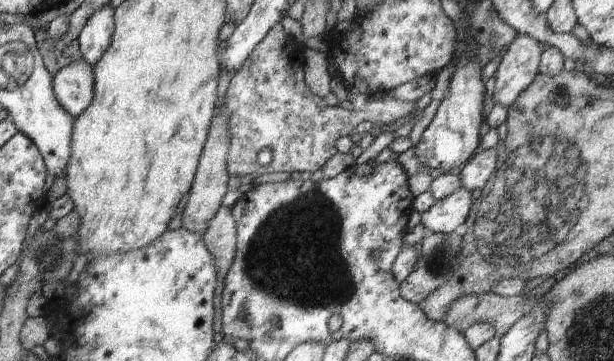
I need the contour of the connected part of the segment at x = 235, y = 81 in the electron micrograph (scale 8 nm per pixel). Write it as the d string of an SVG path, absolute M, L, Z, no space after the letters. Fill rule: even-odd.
M280 23L274 25L263 41L255 47L251 55L236 71L226 91L226 107L228 113L229 149L226 164L228 172L243 177L252 175L254 178L268 173L300 171L305 176L317 173L337 152L336 141L345 136L351 136L355 127L361 121L369 121L375 125L391 125L401 117L423 110L417 108L414 101L373 100L371 99L364 110L346 110L341 106L329 106L322 97L315 95L307 85L304 76L304 49L297 43L296 38L287 35ZM263 149L271 149L272 160L266 166L257 162L257 155Z

